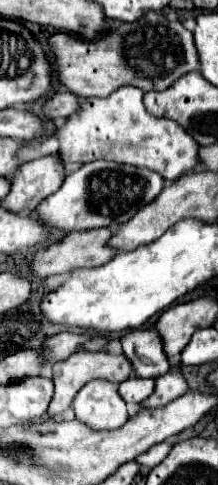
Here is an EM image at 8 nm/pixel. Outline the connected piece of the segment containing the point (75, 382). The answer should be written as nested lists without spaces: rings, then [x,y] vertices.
[[[79,352],[79,354],[73,354],[71,358],[63,360],[63,362],[57,362],[53,364],[53,382],[55,382],[55,396],[49,404],[49,410],[47,414],[49,416],[57,416],[61,412],[65,412],[75,394],[91,380],[107,380],[107,382],[115,382],[115,384],[121,384],[123,380],[127,380],[131,376],[133,368],[131,364],[127,364],[127,358],[121,354],[121,356],[113,356],[113,354],[105,354],[105,352]]]

